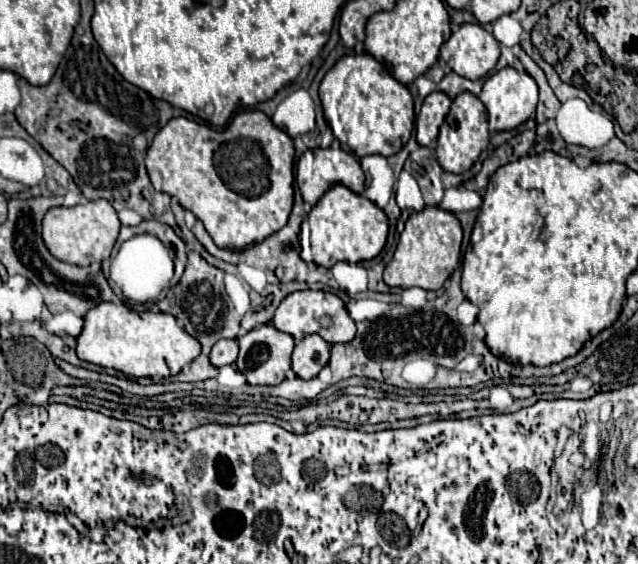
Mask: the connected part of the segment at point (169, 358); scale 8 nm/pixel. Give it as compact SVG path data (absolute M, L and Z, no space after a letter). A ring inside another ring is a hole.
M102 302L90 308L90 312L84 316L84 328L76 338L76 356L80 360L102 368L114 368L136 378L174 376L198 354L198 340L180 328L174 316L162 312L138 312L122 302Z

